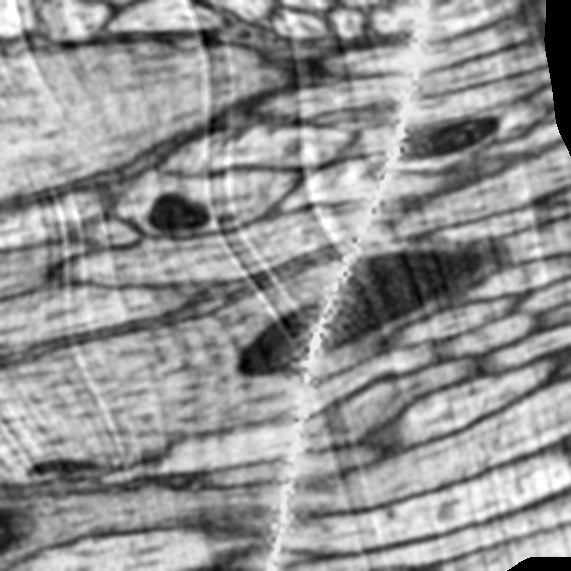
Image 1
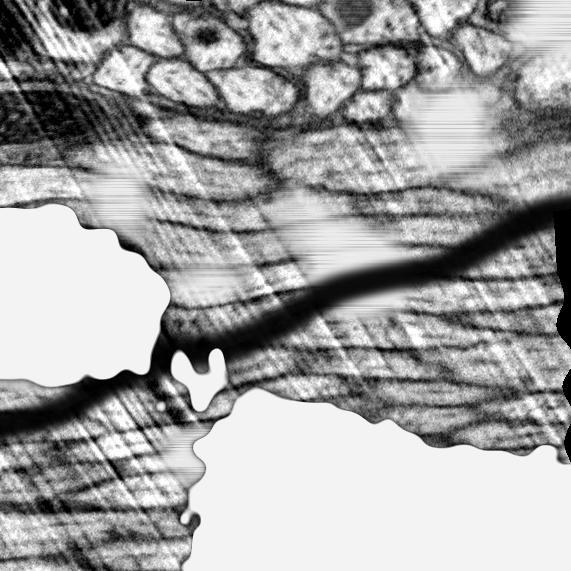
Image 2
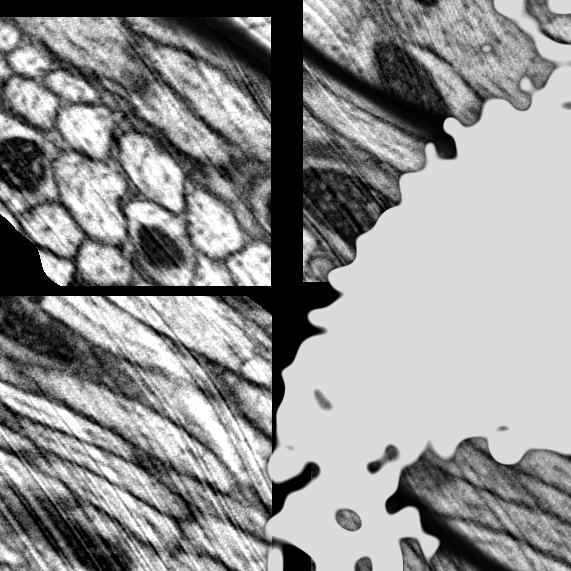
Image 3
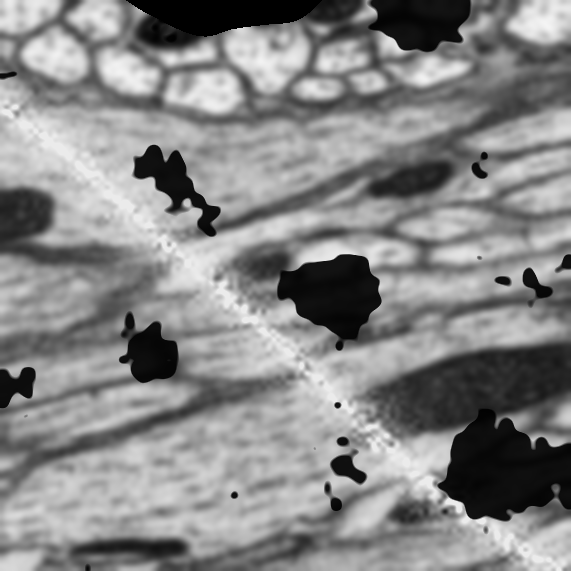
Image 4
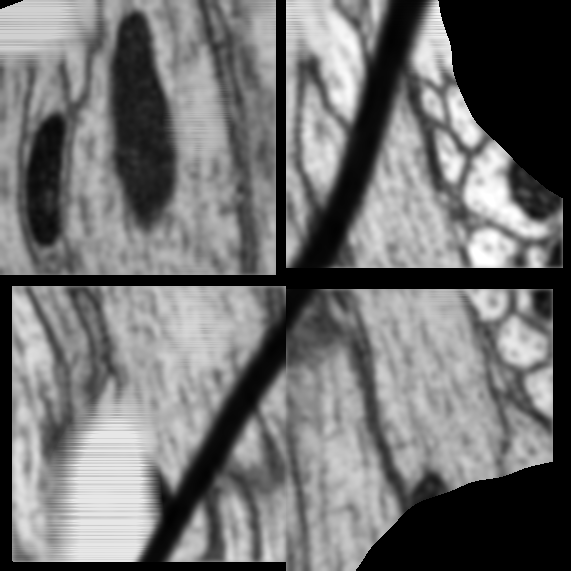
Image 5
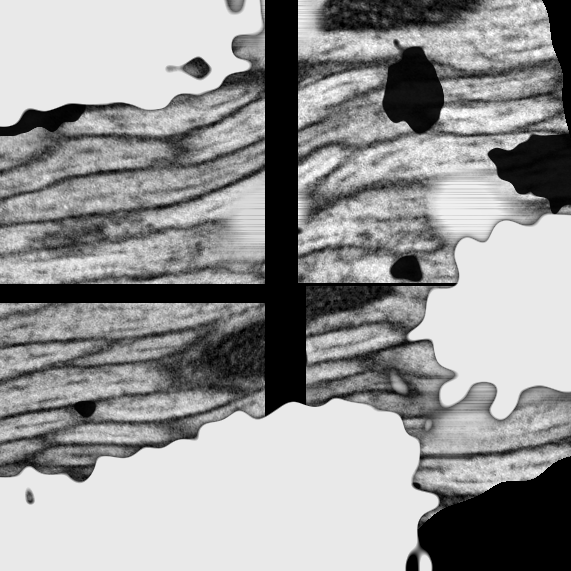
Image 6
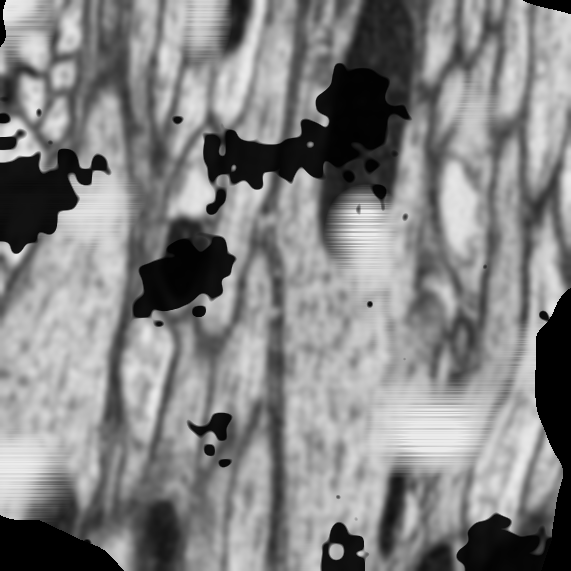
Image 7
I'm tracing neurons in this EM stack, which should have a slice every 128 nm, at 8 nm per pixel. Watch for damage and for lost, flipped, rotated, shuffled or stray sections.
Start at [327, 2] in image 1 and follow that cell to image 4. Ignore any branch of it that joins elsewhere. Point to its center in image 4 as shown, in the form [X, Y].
[336, 58]

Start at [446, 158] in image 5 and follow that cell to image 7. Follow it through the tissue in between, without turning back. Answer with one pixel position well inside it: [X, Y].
[56, 124]

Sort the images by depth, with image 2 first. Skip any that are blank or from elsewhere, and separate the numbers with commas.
2, 3, 6, 1, 7, 4, 5

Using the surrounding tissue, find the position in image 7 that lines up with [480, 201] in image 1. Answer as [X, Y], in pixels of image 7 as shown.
[317, 0]

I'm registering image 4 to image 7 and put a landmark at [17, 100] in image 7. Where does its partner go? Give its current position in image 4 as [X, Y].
[338, 50]

